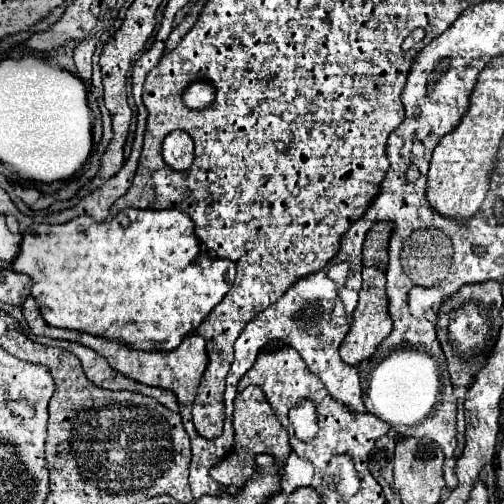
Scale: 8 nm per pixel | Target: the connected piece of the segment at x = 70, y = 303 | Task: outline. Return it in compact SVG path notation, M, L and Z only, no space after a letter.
M124 210L124 216L114 216L106 222L94 222L88 216L78 216L66 224L50 226L50 224L32 224L28 226L28 232L22 236L20 252L12 262L12 268L16 272L28 274L32 278L32 296L38 304L38 310L48 326L54 328L68 328L78 330L86 334L96 334L102 338L108 338L112 342L126 344L136 350L174 350L182 342L182 338L198 328L198 324L210 314L210 310L222 302L222 298L228 294L228 290L234 284L234 262L226 258L210 258L200 246L198 238L194 236L194 222L188 214L182 214L180 210Z

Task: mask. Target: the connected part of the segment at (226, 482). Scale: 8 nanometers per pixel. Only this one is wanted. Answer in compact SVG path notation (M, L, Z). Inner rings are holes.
M248 386L246 390L238 392L234 400L234 446L232 452L222 458L216 466L212 466L210 476L220 484L220 486L236 486L240 488L242 482L252 474L252 464L256 454L272 454L276 456L278 462L286 462L290 454L290 444L288 444L288 434L280 426L278 418L274 416L274 410L264 398L264 392L258 386Z

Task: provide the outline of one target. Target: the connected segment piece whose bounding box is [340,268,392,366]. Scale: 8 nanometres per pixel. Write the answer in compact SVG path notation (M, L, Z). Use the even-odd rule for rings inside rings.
M362 268L362 290L360 290L360 298L358 298L358 306L352 314L352 326L340 346L340 358L348 364L348 366L358 366L362 360L368 360L378 344L390 334L392 330L392 320L388 316L388 300L386 300L386 276L384 272L380 272L378 268Z

